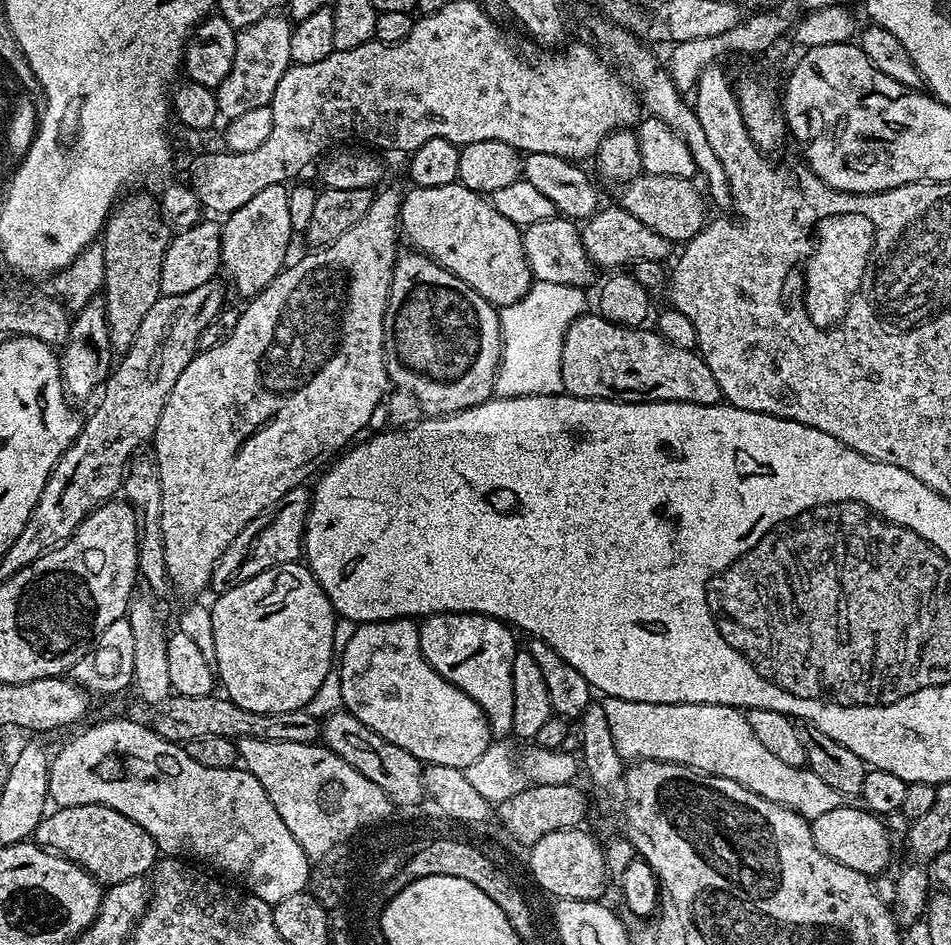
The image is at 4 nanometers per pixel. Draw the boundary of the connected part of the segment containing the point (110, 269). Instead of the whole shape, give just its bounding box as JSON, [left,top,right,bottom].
[102,194,170,354]

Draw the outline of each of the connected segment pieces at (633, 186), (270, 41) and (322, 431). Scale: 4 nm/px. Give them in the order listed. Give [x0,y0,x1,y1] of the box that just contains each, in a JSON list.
[[619,175,708,244],[215,14,293,121],[154,182,405,596]]

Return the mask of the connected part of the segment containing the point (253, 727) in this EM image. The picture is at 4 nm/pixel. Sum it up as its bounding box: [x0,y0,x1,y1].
[154,694,322,744]

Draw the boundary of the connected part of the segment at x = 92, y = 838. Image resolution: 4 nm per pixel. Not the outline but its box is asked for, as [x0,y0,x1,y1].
[34,804,158,886]

